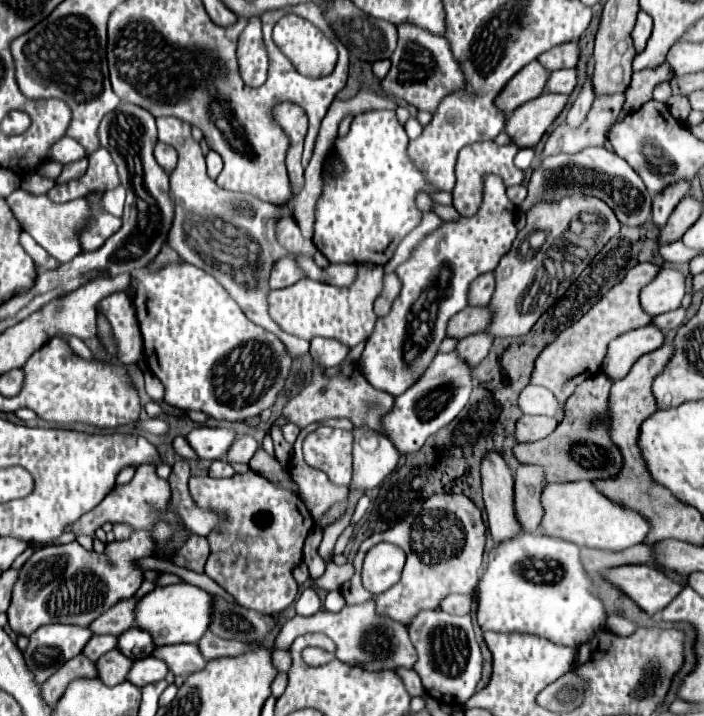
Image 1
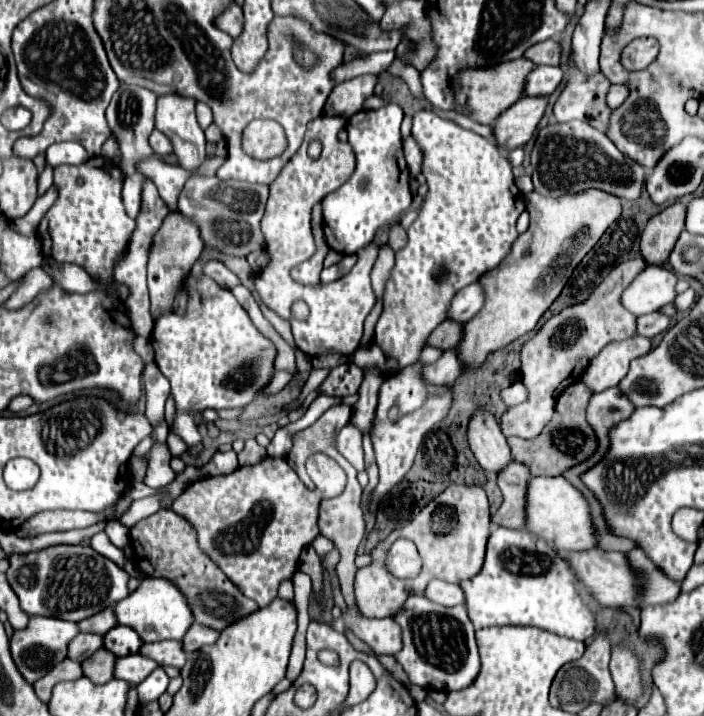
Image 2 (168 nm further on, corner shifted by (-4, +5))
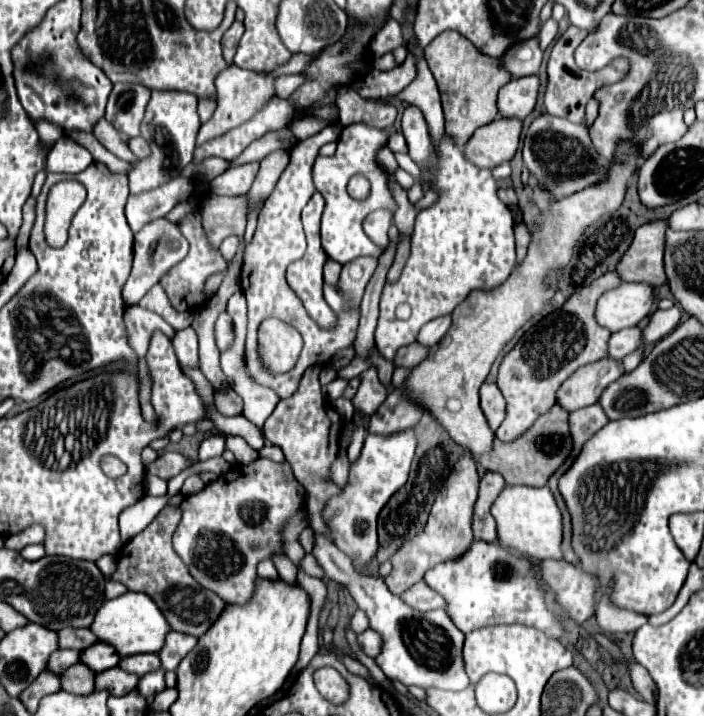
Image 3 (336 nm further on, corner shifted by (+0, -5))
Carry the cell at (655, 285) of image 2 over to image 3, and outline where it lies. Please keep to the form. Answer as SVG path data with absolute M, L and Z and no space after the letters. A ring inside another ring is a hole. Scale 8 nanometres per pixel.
M624 282L598 300L596 320L612 332L636 326L654 308L654 288L638 282Z

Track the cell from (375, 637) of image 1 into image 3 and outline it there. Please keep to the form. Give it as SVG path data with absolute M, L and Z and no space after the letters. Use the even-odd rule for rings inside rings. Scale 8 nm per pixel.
M368 628L366 632L362 632L358 636L358 642L360 642L364 654L368 654L370 658L376 658L380 654L380 650L382 650L382 636L378 636L376 630Z

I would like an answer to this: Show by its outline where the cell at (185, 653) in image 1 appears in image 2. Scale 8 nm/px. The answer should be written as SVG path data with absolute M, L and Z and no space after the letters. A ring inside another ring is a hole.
M162 640L162 642L152 642L152 644L142 644L138 654L154 660L158 666L182 668L182 664L186 662L186 654L182 652L182 644L176 642L176 640Z

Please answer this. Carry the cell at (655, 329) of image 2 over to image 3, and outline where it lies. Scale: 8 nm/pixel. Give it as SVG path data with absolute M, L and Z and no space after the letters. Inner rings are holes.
M638 326L616 332L610 338L610 346L608 346L610 356L622 360L626 354L632 354L636 348L642 348L640 344L644 342L644 338L640 338L640 336L642 336L642 328L638 328Z

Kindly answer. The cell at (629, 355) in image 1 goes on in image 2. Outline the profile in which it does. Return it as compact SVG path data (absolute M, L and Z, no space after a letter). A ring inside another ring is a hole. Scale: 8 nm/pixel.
M632 336L628 340L610 342L600 350L598 356L590 360L590 366L582 374L580 382L590 388L590 392L602 392L606 388L618 386L618 382L626 376L628 366L634 358L650 352L650 340L644 336Z

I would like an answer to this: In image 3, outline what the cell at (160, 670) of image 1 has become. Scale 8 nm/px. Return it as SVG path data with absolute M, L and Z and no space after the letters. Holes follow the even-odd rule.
M120 666L96 674L96 690L110 690L112 696L124 696L138 686L138 676L122 670Z

